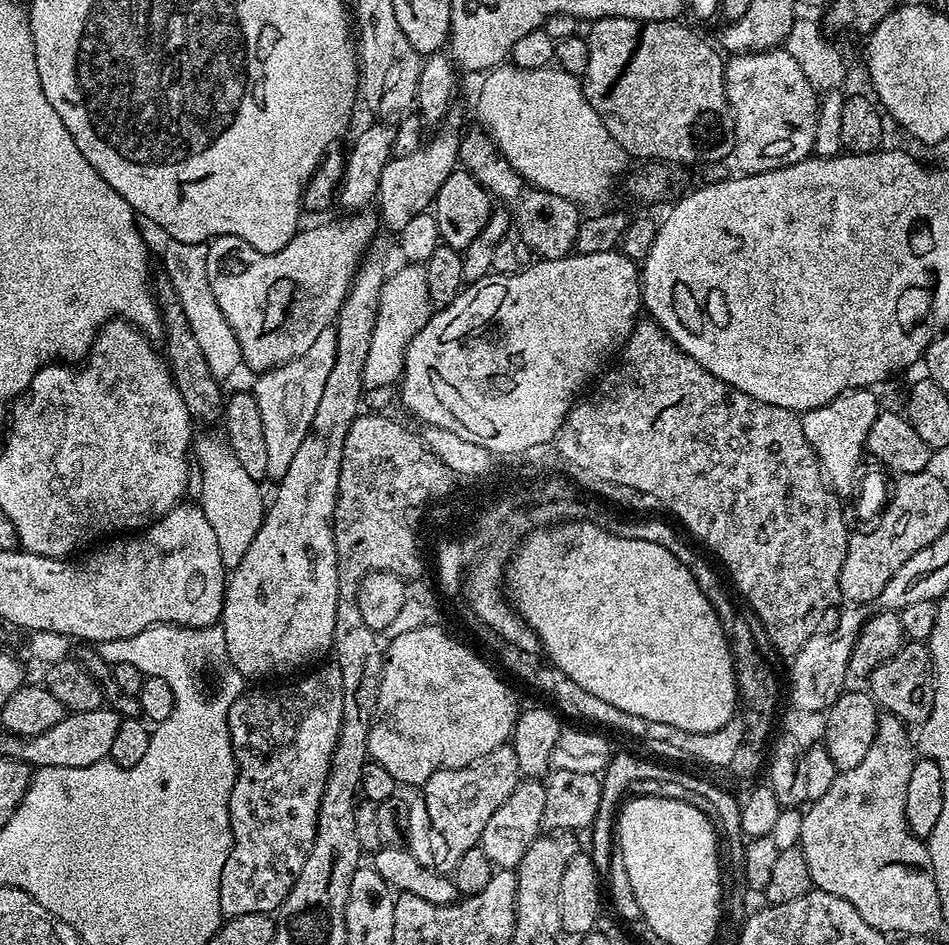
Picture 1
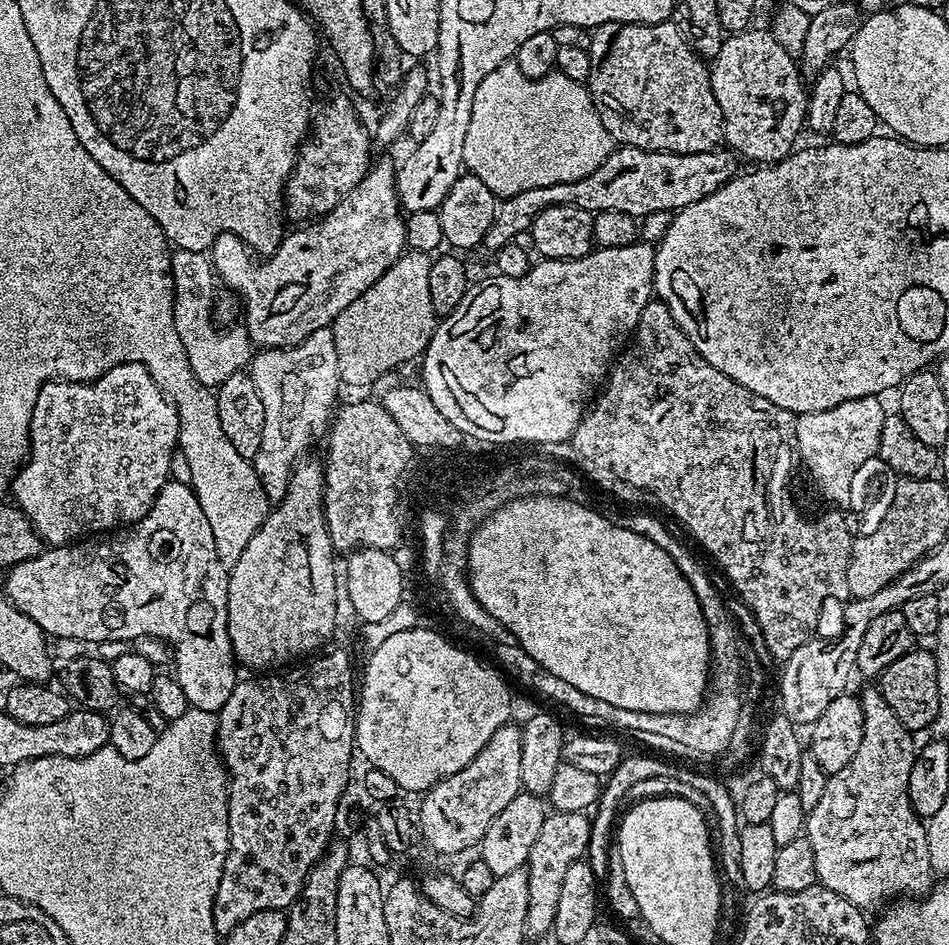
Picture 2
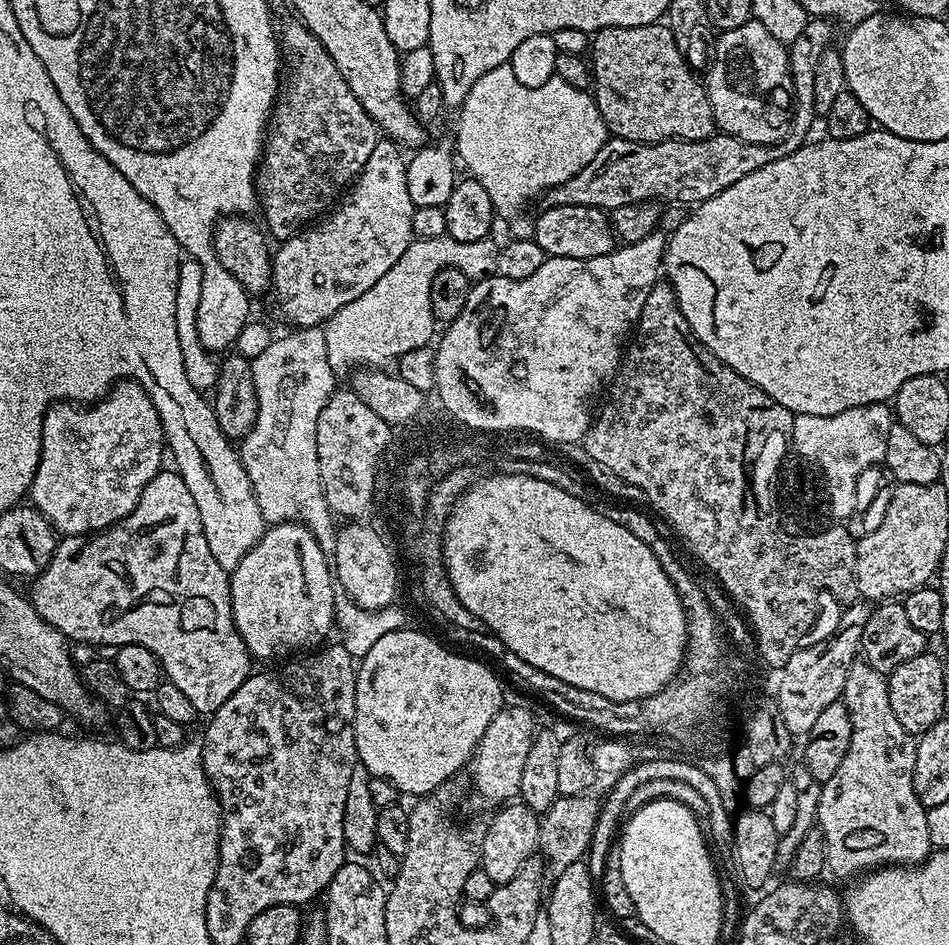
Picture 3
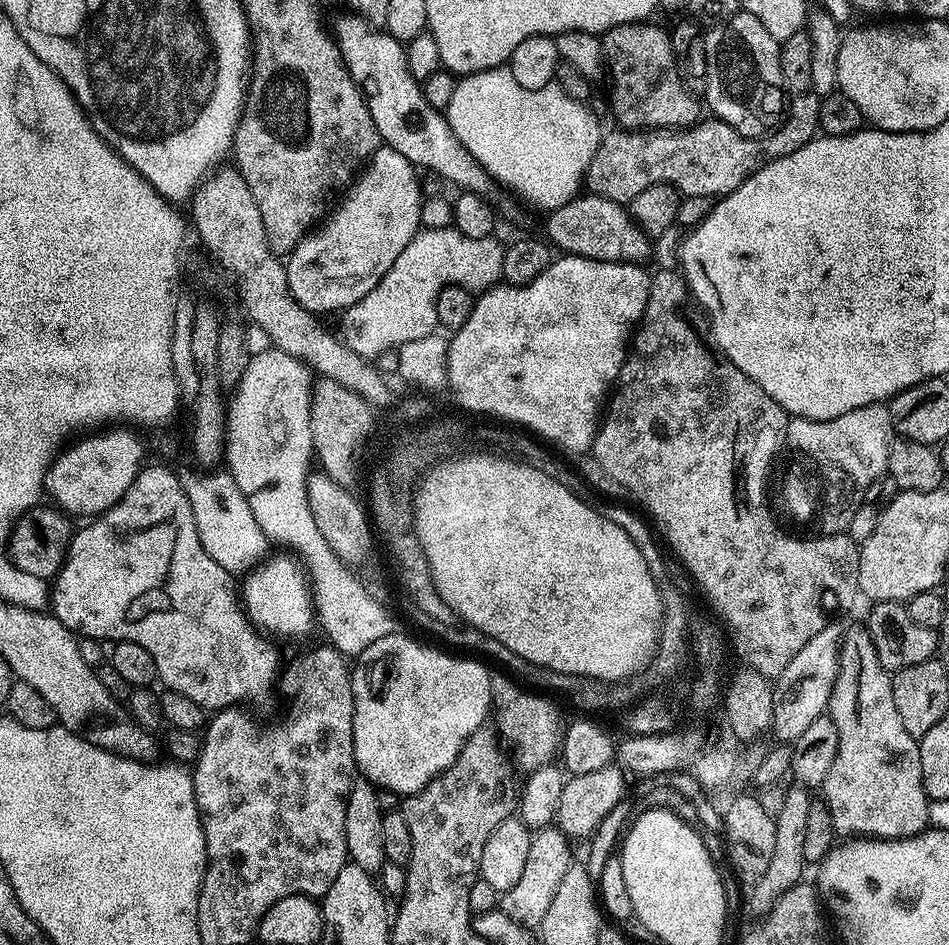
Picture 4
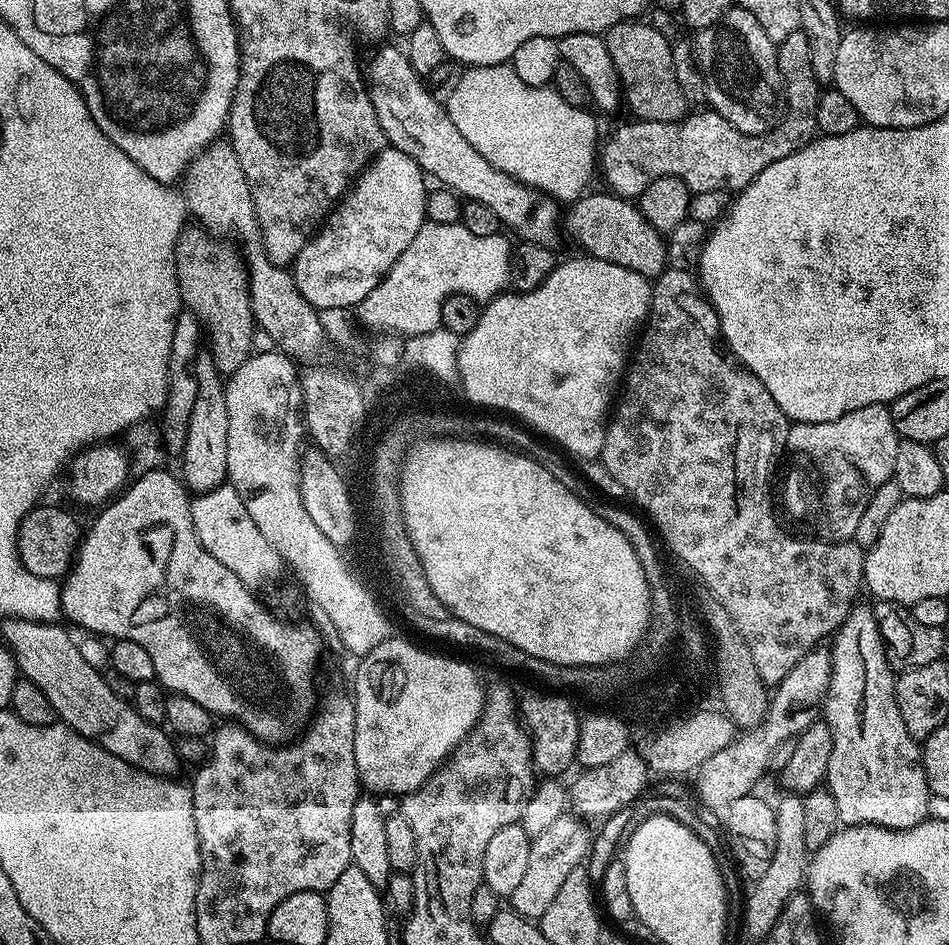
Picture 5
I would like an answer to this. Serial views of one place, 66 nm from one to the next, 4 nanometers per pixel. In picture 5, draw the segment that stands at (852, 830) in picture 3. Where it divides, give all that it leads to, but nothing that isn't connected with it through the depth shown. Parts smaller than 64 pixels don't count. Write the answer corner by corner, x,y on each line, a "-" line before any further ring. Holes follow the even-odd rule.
853,607
848,613
830,644
832,677
822,705
822,720
830,726
832,735
826,790
834,798
836,818
841,825
877,824
883,828
913,828
929,819
930,793
924,773
922,748
906,730
906,722
902,722
896,701
896,676
884,653
872,608
860,607

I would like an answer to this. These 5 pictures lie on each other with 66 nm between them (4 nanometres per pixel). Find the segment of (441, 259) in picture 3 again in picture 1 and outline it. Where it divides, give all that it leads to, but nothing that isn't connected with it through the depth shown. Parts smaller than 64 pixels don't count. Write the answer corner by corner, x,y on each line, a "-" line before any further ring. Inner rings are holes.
405,263
396,273
387,277
378,302
378,314
374,322
374,334
370,338
370,354
364,363
365,389
395,385
404,371
404,352
408,343
426,326
430,315
426,274
419,264

